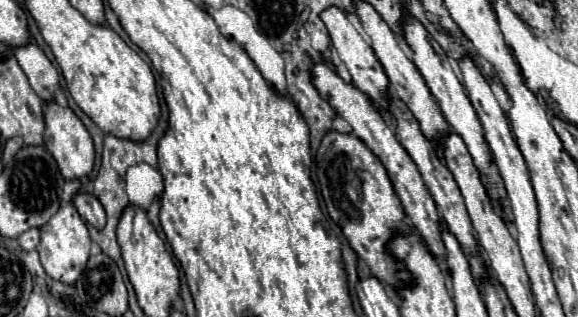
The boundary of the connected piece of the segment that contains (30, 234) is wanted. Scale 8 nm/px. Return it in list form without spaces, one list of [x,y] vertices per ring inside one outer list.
[[[29,229],[29,231],[21,233],[19,243],[21,243],[21,247],[25,251],[33,251],[37,247],[37,243],[39,243],[39,229]]]

